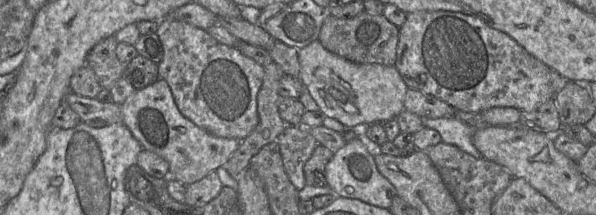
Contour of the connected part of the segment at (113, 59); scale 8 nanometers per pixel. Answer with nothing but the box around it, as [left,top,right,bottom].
[87,36,125,89]

